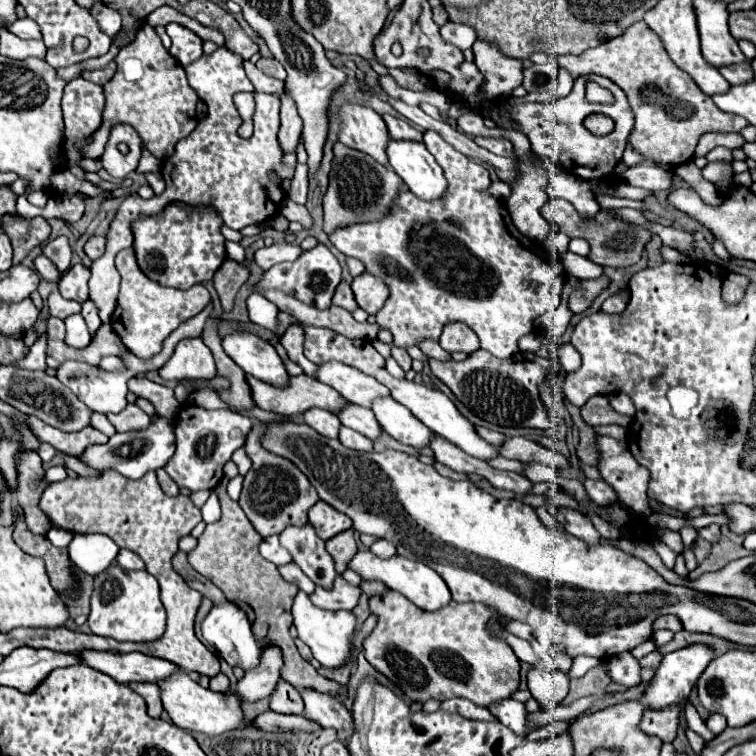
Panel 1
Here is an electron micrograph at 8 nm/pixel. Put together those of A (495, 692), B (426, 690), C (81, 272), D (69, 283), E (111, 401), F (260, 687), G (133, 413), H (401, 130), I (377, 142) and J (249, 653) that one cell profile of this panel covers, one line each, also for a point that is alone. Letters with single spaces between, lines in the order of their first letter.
A B
C D
E
F
G
H
I
J

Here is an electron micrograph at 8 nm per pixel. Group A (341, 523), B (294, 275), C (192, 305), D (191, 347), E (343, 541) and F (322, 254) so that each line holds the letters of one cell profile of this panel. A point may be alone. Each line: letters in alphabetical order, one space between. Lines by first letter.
A
B F
C
D
E

